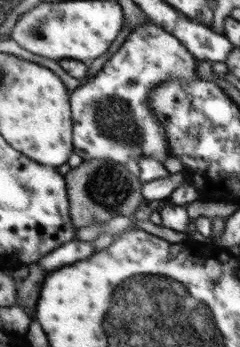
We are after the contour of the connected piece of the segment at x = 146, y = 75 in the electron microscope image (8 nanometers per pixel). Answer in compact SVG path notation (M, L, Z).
M152 22L136 26L117 52L104 63L102 69L70 93L71 115L74 116L74 154L78 154L83 160L101 158L118 164L126 164L128 160L139 162L143 156L151 156L163 163L169 156L169 146L165 130L157 121L157 114L150 108L149 94L169 78L199 78L196 72L198 62L178 38L174 38L172 34L168 34Z

